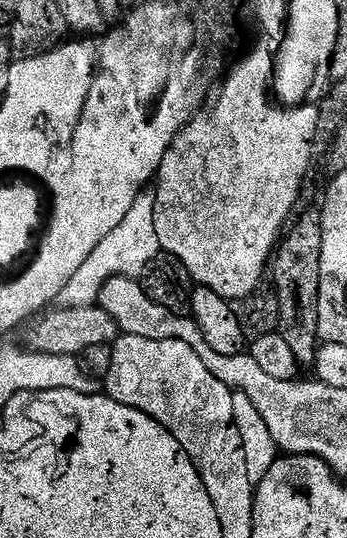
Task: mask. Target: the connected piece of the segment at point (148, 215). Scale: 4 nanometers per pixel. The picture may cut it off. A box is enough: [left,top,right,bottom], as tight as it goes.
[57,190,162,307]

